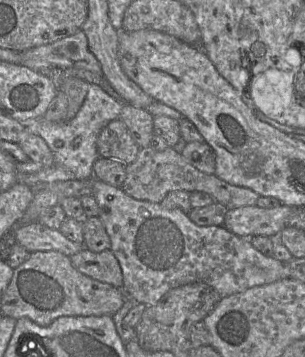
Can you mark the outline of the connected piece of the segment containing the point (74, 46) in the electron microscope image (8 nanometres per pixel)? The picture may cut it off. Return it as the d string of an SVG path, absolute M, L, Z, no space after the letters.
M82 30L54 43L20 52L20 65L33 69L77 68L103 74Z

